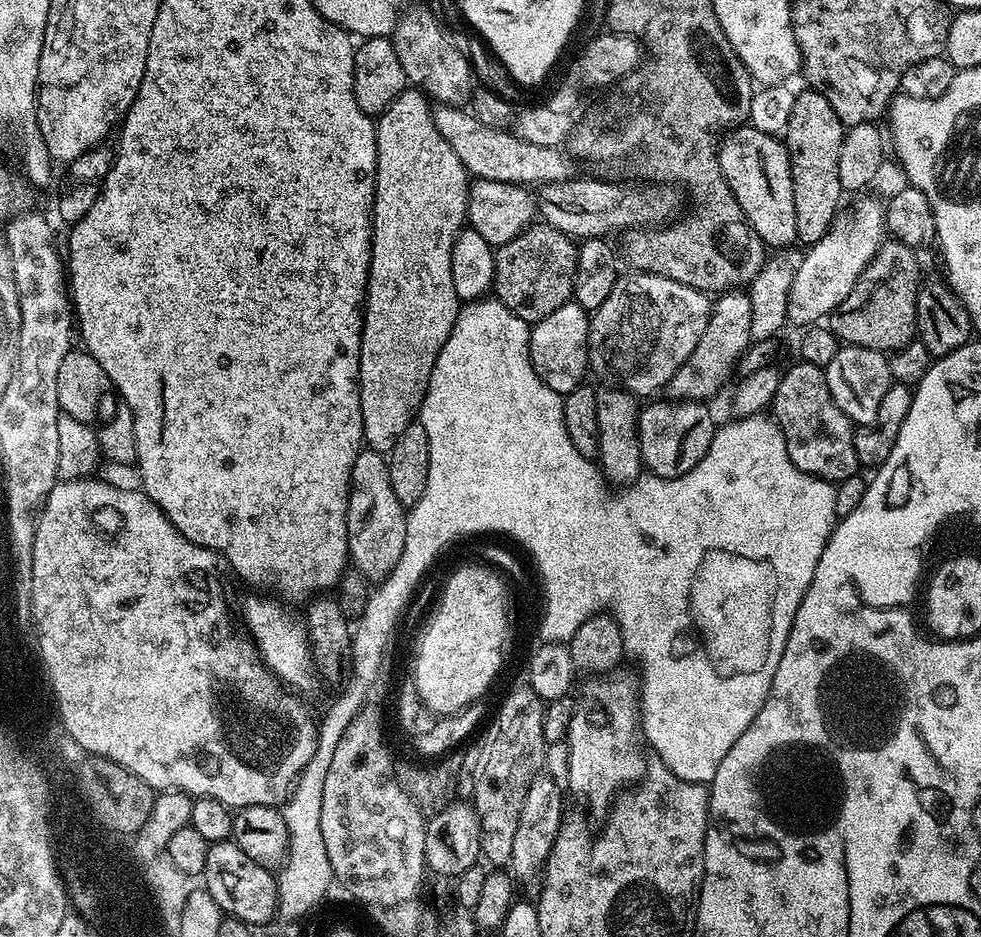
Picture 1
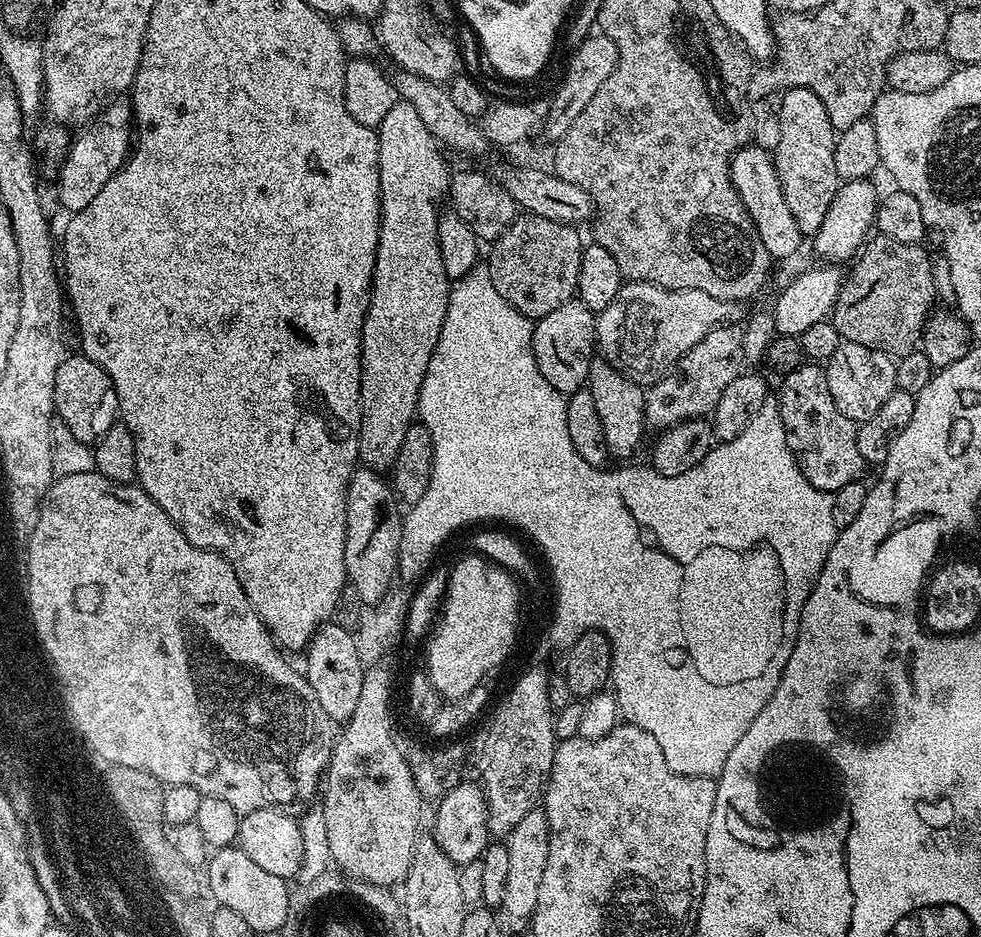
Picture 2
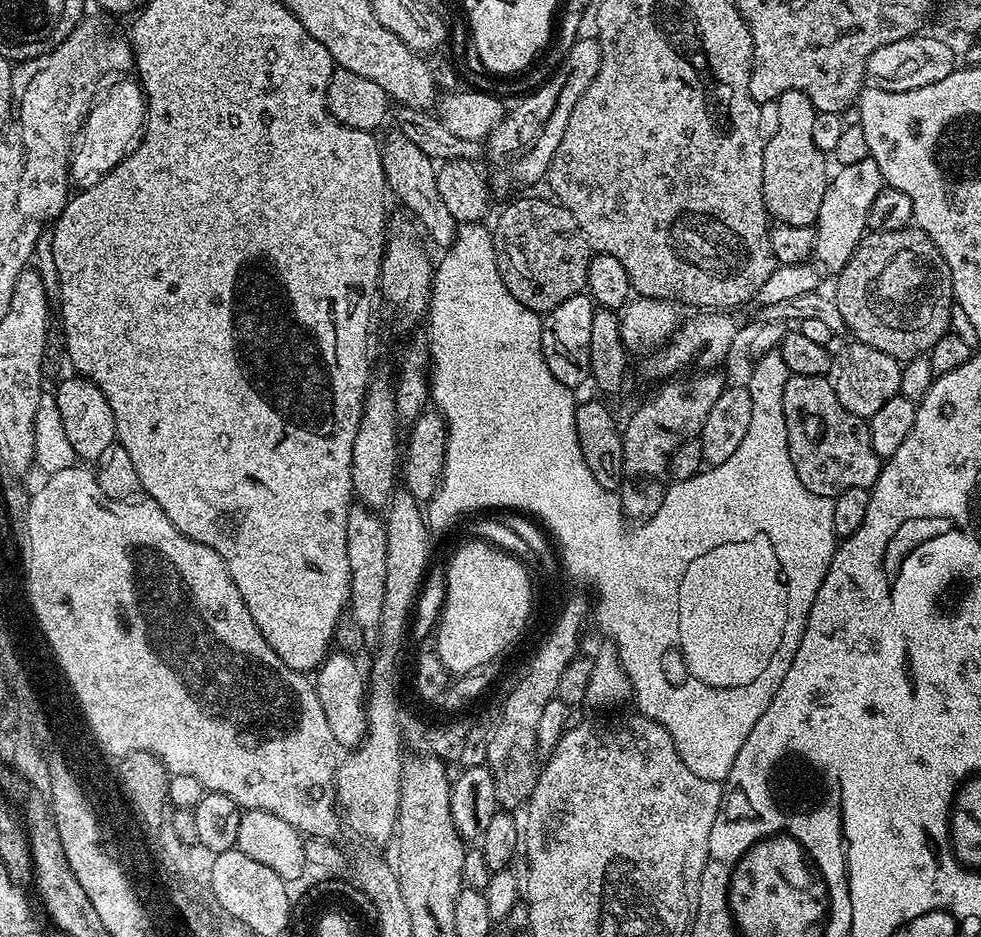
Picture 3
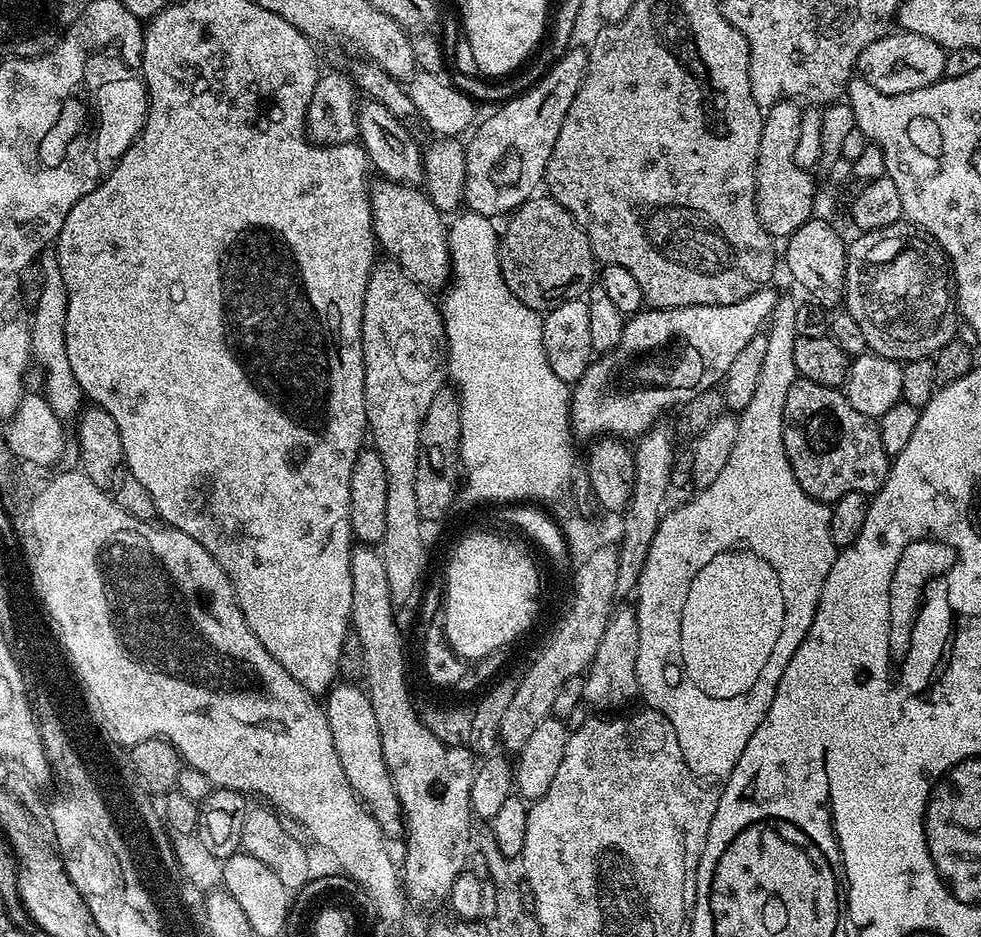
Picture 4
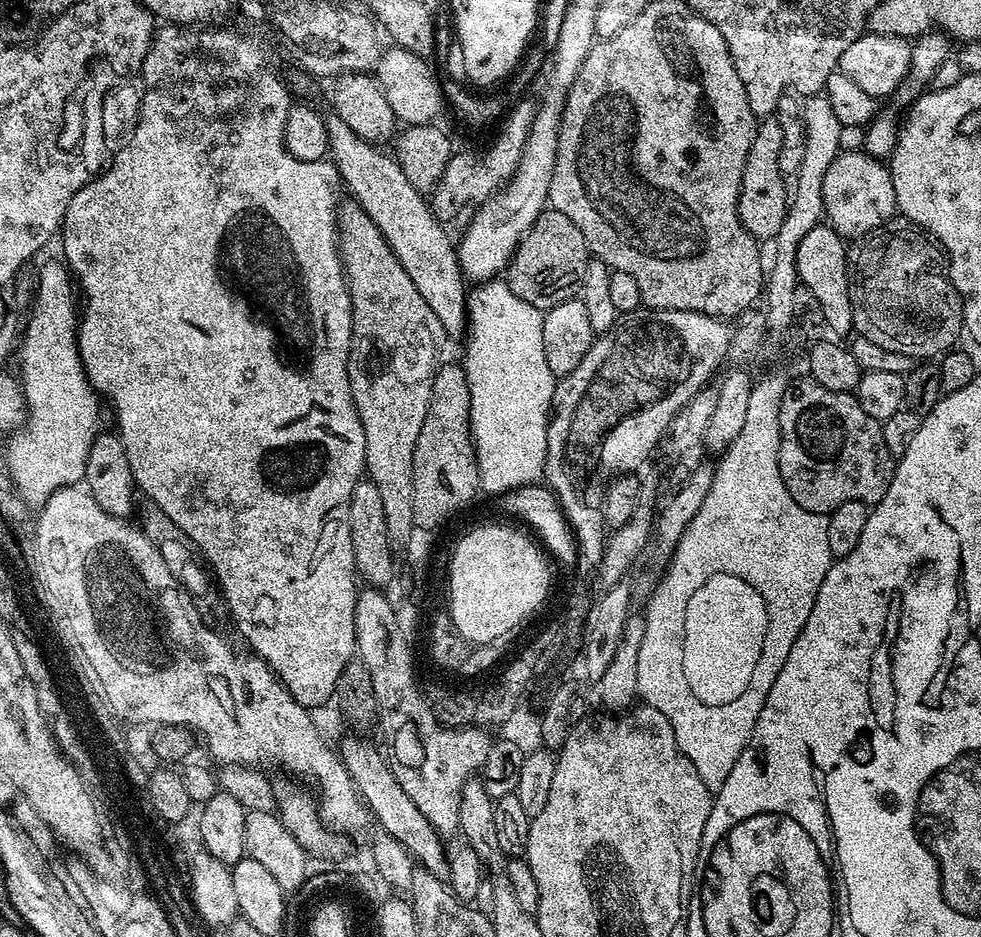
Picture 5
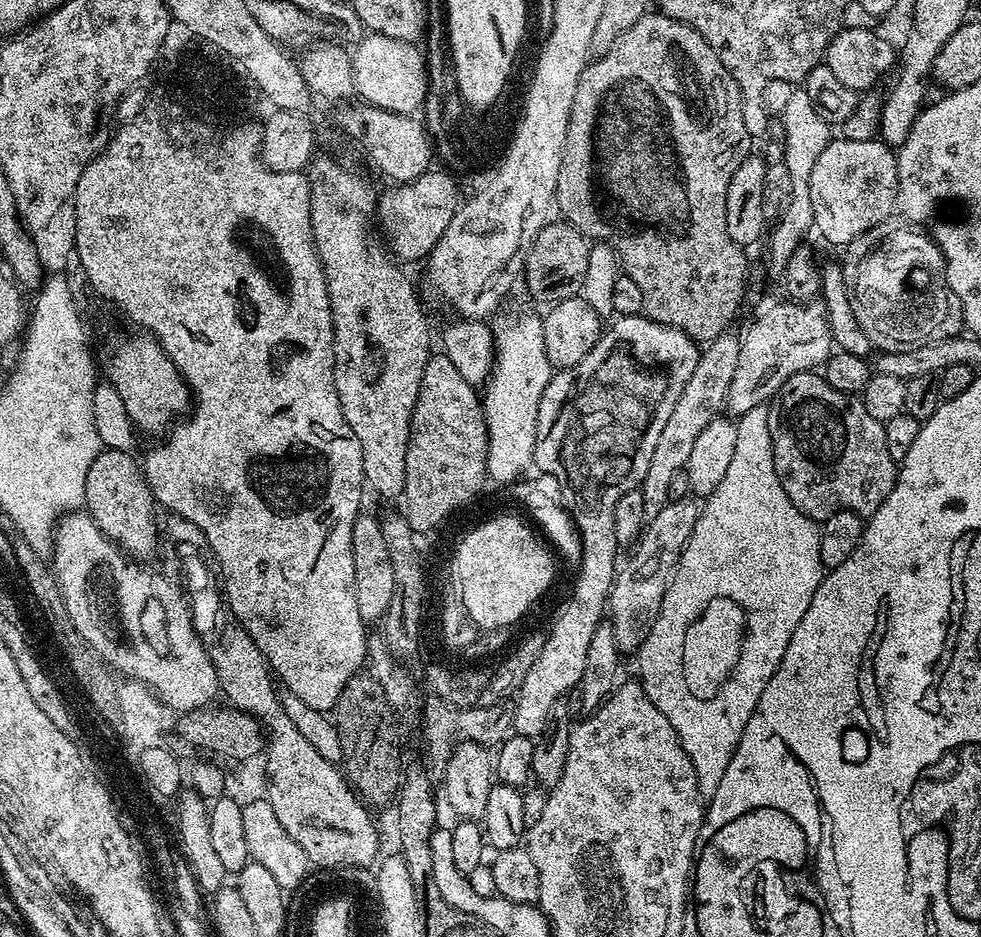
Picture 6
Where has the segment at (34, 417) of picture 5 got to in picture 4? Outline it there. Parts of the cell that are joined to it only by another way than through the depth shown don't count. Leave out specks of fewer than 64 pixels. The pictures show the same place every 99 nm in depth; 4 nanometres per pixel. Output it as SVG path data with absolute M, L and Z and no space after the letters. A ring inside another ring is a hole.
M55 243L47 244L37 257L37 265L40 264L40 272L43 276L42 284L36 298L34 314L31 313L31 346L32 357L35 363L42 364L44 368L44 396L50 406L60 418L73 416L81 409L84 395L73 376L69 359L65 348L65 318L68 309L68 291L65 279L62 278L60 260Z

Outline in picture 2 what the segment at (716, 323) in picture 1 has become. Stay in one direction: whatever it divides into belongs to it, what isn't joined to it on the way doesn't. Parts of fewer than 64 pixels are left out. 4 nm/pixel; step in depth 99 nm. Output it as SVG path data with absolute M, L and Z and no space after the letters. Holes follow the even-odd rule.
M723 326L711 329L696 346L681 358L663 377L653 383L644 393L644 422L649 429L663 430L681 424L684 420L699 420L711 417L718 406L718 398L722 398L722 390L734 382L734 378L742 375L740 368L746 356L746 336L739 332L739 327Z

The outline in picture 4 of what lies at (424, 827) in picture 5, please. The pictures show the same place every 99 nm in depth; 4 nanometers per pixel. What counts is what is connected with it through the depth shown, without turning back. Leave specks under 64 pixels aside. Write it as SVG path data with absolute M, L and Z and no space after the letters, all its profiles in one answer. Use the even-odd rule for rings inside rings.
M356 682L333 684L326 693L326 699L330 734L334 734L334 750L338 750L338 762L342 762L346 782L375 819L387 821L388 812L400 812L400 801L396 799L392 776L388 773L386 758L382 754L382 734L378 718L374 718L372 700Z

